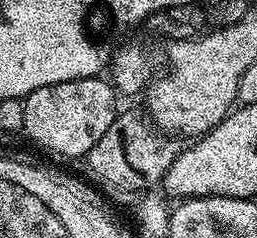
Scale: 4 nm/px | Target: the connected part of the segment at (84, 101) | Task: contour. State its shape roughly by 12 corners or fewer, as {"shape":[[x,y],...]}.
{"shape":[[90,76],[28,93],[22,132],[85,157],[116,122],[116,91]]}

